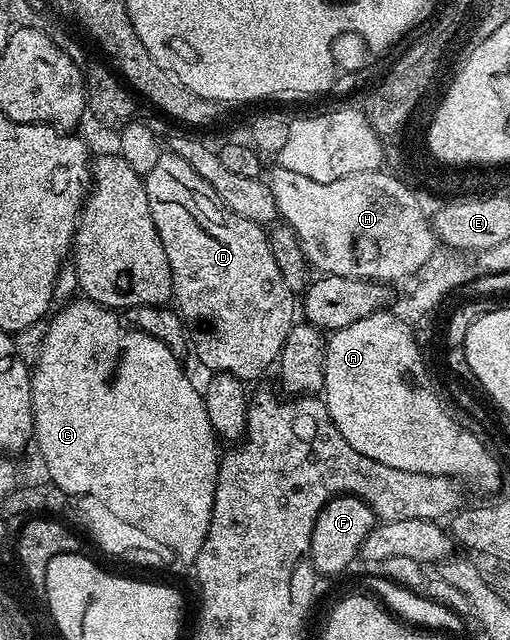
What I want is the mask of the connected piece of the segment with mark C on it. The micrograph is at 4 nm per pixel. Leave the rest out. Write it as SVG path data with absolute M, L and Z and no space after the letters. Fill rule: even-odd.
M80 297L78 301L69 303L55 319L52 317L46 323L47 335L39 349L39 358L33 363L31 370L31 407L35 421L33 442L36 447L39 445L39 454L43 457L44 468L47 469L46 477L66 494L70 490L91 490L91 494L99 494L99 498L103 498L103 502L107 502L111 510L123 514L123 518L131 518L131 522L143 526L147 534L155 534L159 542L167 542L171 550L179 550L183 558L196 558L209 532L221 457L221 450L215 447L217 435L213 424L209 424L209 412L205 412L200 387L195 387L190 376L183 371L183 366L179 363L182 362L180 355L174 354L161 340L135 329L116 311L92 302L89 298Z

